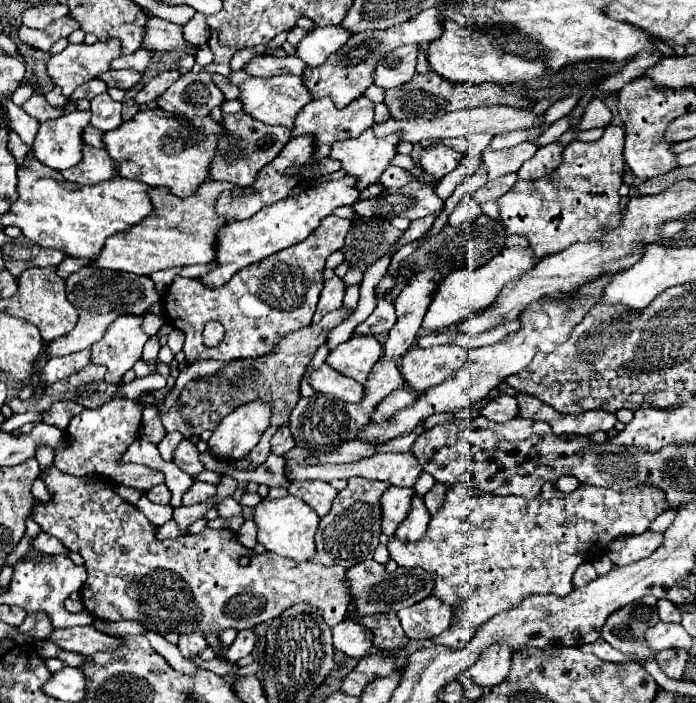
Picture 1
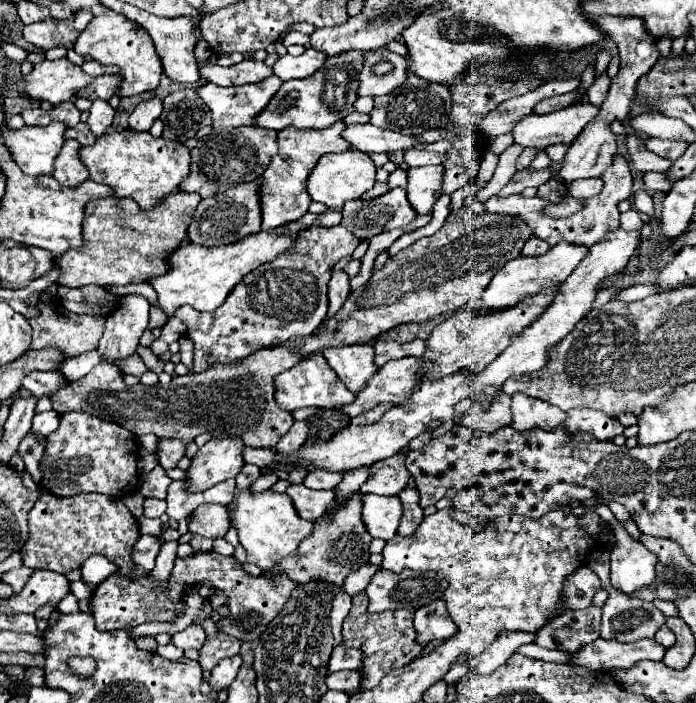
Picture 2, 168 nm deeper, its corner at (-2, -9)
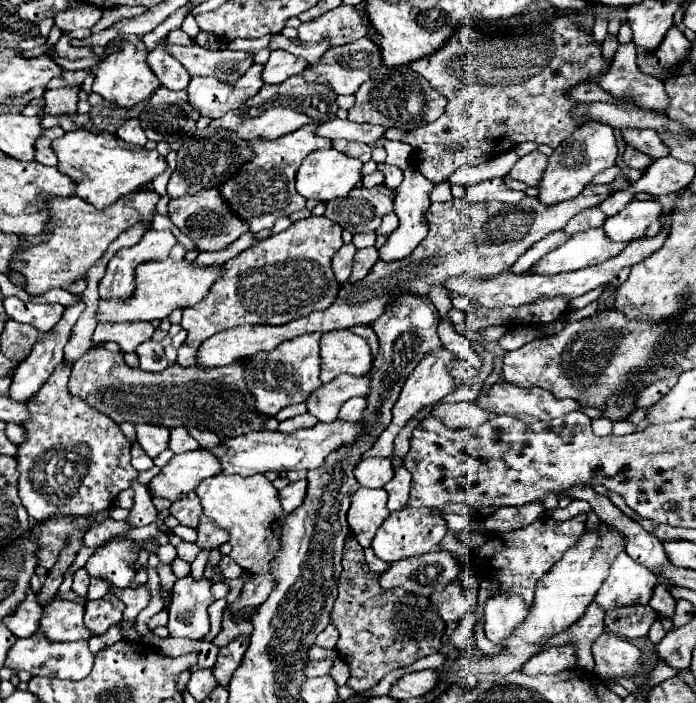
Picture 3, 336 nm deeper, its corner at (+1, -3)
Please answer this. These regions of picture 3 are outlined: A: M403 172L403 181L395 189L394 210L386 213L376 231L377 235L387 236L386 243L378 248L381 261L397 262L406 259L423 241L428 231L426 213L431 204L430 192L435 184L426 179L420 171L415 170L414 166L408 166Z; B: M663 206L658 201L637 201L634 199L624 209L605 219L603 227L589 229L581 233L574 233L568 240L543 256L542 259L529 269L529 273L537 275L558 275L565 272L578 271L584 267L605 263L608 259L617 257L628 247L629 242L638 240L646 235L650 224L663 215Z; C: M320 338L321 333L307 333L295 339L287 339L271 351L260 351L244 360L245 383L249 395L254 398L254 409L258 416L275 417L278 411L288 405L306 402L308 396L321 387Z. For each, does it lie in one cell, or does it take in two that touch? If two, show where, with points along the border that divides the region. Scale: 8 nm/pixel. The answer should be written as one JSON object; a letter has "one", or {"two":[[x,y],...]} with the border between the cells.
{"A":{"two":[[394,212],[397,218],[397,225],[386,235]]},"B":{"two":[[603,227],[605,234],[612,240],[628,242]]},"C":"one"}

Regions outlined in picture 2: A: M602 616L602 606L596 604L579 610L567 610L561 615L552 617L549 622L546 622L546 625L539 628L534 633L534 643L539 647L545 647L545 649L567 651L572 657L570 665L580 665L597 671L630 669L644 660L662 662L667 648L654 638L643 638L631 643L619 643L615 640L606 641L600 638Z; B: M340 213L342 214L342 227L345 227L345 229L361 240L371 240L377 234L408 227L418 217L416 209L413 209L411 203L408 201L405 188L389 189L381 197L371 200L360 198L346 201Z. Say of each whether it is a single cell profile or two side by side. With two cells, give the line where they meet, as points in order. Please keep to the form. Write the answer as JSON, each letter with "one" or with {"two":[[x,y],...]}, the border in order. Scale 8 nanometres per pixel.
{"A":{"two":[[600,638],[585,644],[571,654]]},"B":"one"}

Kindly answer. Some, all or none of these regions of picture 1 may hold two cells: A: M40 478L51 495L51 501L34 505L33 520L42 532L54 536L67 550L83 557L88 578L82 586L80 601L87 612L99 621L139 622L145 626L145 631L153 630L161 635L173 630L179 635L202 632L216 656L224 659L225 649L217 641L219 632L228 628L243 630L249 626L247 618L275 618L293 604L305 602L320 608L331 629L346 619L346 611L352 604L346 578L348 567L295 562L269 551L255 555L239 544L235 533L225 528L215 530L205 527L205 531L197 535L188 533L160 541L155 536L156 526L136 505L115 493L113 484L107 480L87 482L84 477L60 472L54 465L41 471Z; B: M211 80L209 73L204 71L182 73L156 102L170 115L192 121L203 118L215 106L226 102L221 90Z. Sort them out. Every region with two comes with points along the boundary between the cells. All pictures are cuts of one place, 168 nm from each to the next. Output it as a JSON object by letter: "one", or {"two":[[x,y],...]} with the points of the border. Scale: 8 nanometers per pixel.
{"A":"one","B":"one"}

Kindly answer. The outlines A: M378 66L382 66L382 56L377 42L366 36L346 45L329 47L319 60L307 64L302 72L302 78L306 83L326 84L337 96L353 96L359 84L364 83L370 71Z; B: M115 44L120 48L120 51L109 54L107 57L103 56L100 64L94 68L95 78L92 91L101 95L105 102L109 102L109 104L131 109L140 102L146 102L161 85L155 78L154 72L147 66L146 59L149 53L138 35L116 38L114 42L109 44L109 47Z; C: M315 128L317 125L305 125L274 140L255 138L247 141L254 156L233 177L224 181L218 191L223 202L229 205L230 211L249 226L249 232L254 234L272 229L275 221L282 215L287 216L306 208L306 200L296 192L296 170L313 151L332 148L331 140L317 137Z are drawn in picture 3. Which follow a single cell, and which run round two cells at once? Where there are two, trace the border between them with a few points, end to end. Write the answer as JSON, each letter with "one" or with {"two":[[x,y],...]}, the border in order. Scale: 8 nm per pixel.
{"A":"one","B":"one","C":"one"}

